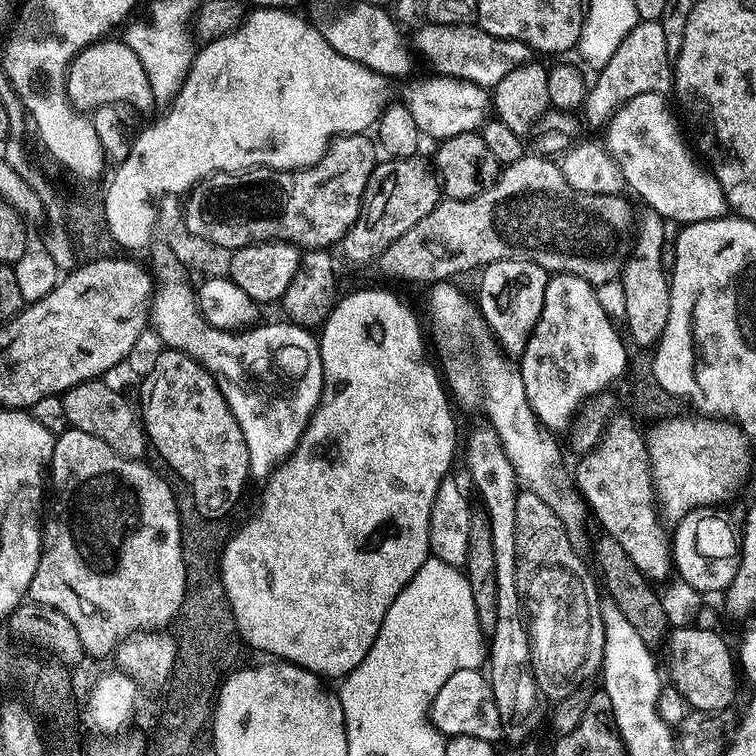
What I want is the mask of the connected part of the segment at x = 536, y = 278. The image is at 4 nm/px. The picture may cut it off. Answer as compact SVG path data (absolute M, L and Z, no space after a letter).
M496 260L483 269L478 307L499 347L513 358L524 355L532 327L538 322L549 273L529 260Z

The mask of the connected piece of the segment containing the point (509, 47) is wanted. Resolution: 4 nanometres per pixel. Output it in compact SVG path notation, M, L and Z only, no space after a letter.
M425 23L416 32L416 48L432 63L444 66L442 70L445 75L458 80L469 80L485 90L495 89L496 84L502 82L502 78L506 78L506 74L510 74L510 70L529 63L533 59L531 56L534 56L533 49L522 42L503 40L497 36L491 36L486 34L480 27L469 26L468 24Z

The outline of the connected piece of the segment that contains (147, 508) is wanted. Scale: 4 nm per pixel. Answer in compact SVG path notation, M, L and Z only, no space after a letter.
M57 435L55 437L56 445L52 451L52 458L50 461L50 504L52 500L52 509L47 509L46 519L42 524L42 543L40 545L40 557L38 558L38 570L34 570L34 578L30 582L28 587L28 596L31 597L38 605L44 605L46 607L52 607L54 610L60 611L74 624L75 630L78 632L78 638L81 640L81 646L83 651L87 653L88 656L100 656L99 658L107 658L113 655L116 650L116 646L125 637L131 635L137 629L147 629L156 630L161 626L159 624L168 624L173 619L177 619L180 607L182 606L182 598L184 597L184 563L182 562L182 538L180 537L180 510L176 506L176 493L174 491L173 485L167 484L150 465L144 464L143 459L128 459L117 454L106 442L102 441L101 438L94 438L93 440L64 440L61 436Z

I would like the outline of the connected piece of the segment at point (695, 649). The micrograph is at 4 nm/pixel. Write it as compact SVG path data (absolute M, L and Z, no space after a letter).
M688 625L669 631L670 654L673 657L670 684L682 694L693 711L718 714L731 704L736 692L738 676L734 654L718 633L700 627Z

